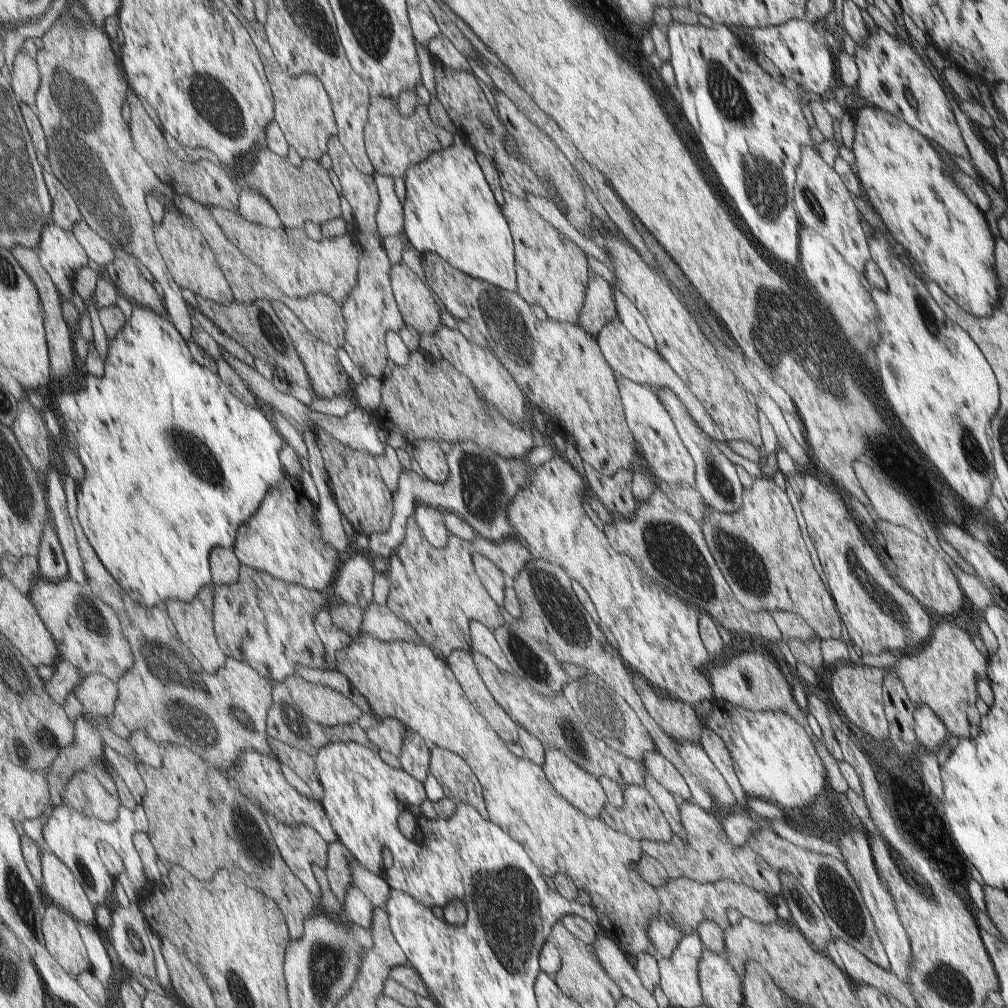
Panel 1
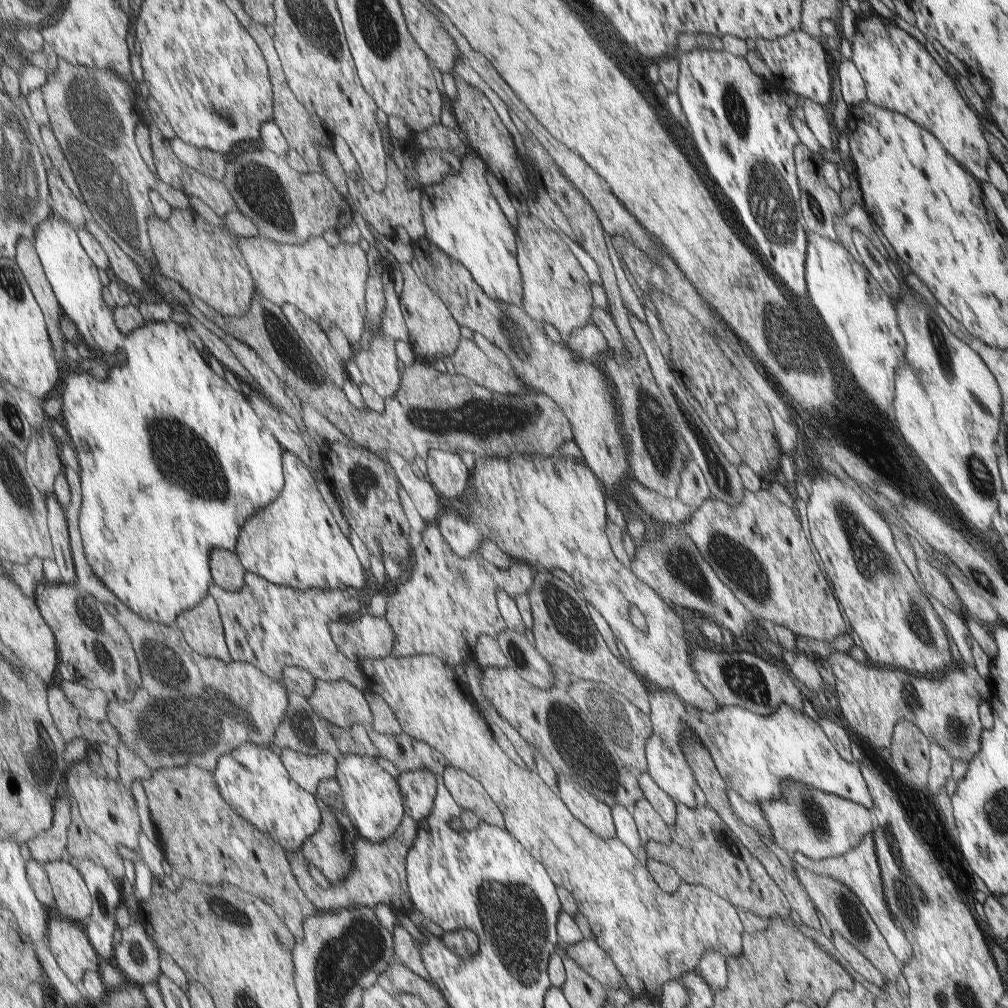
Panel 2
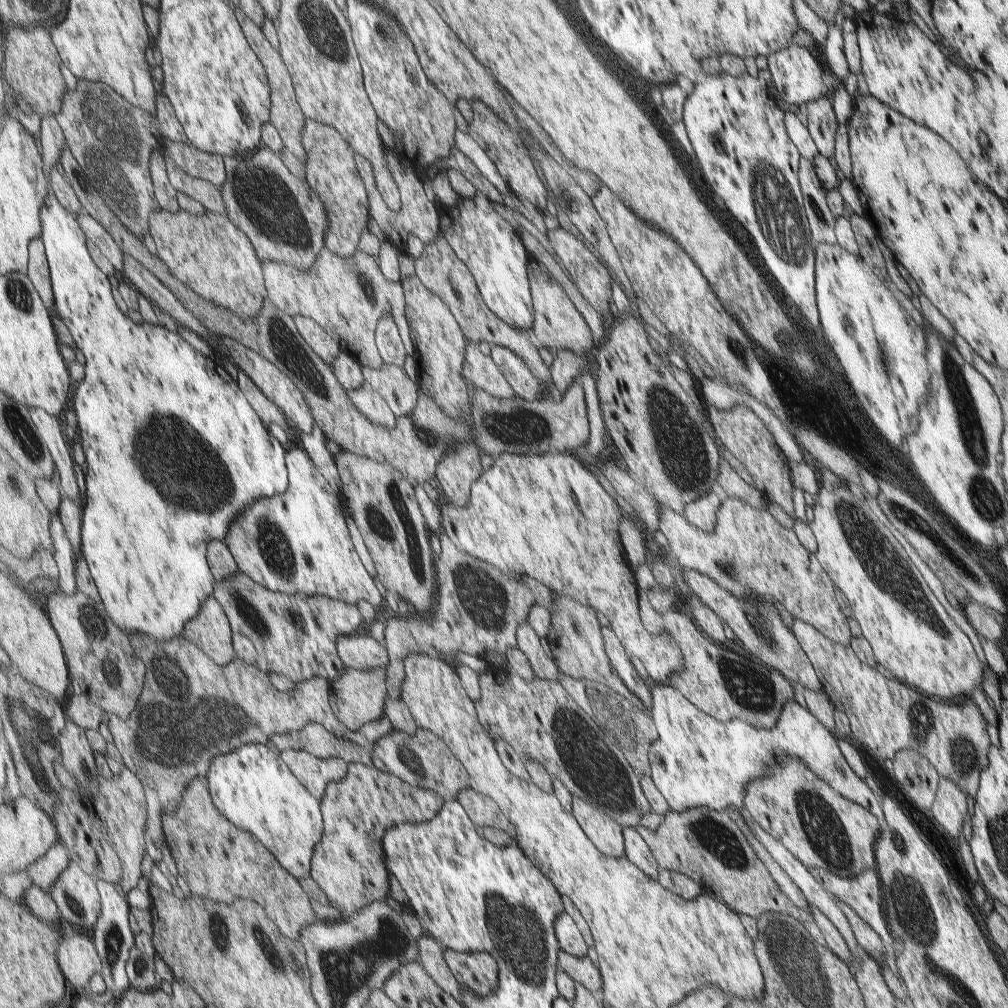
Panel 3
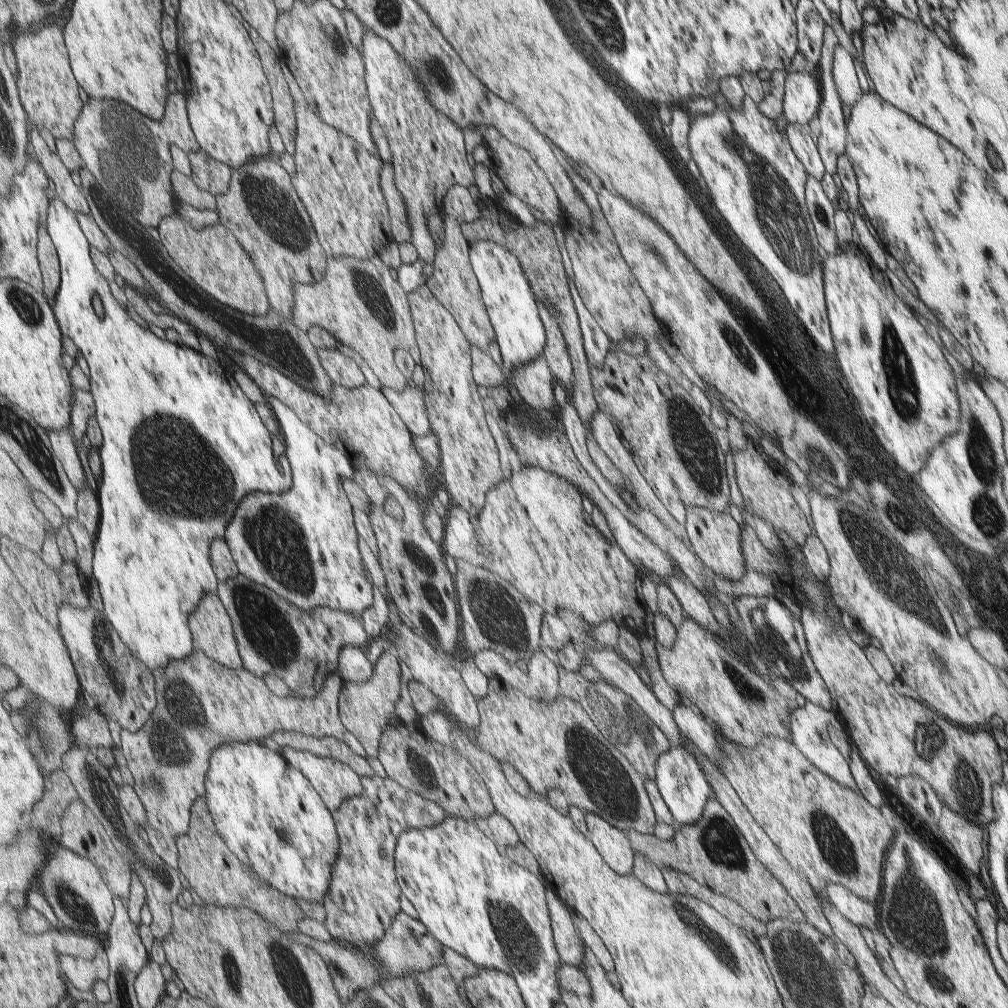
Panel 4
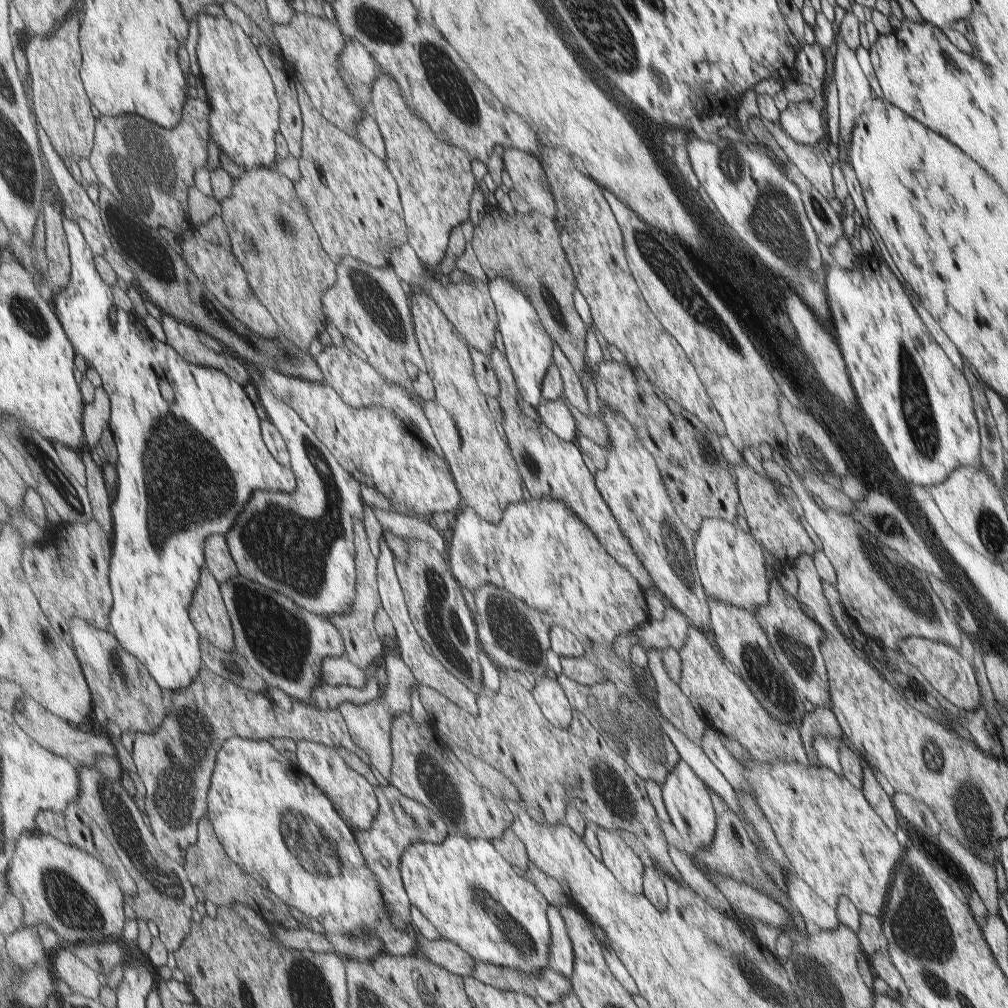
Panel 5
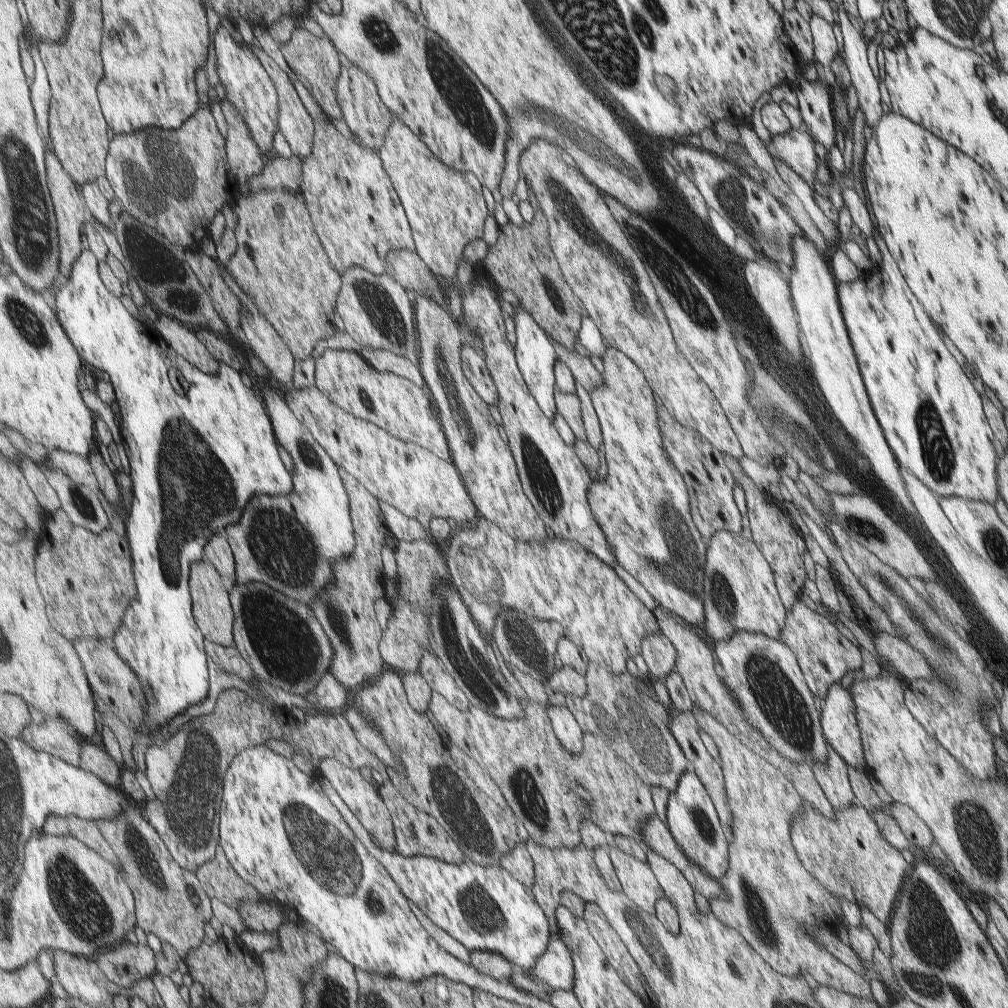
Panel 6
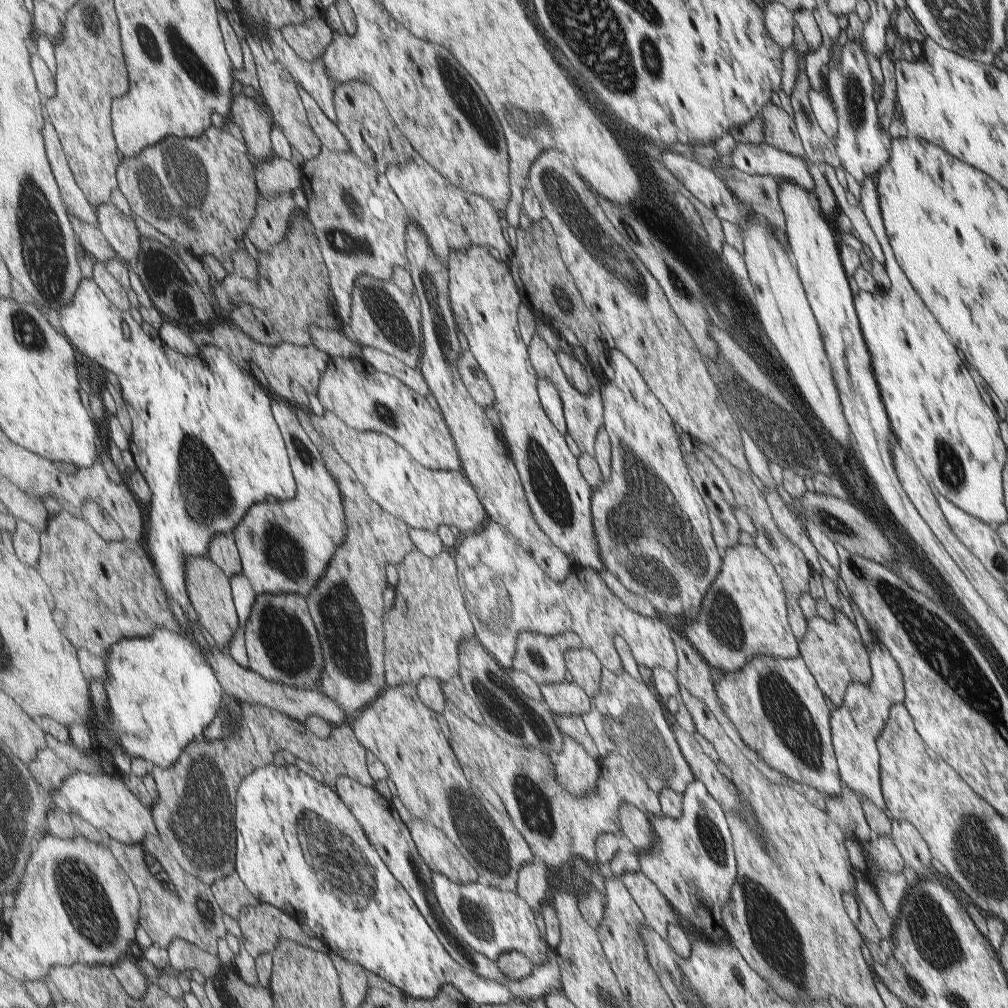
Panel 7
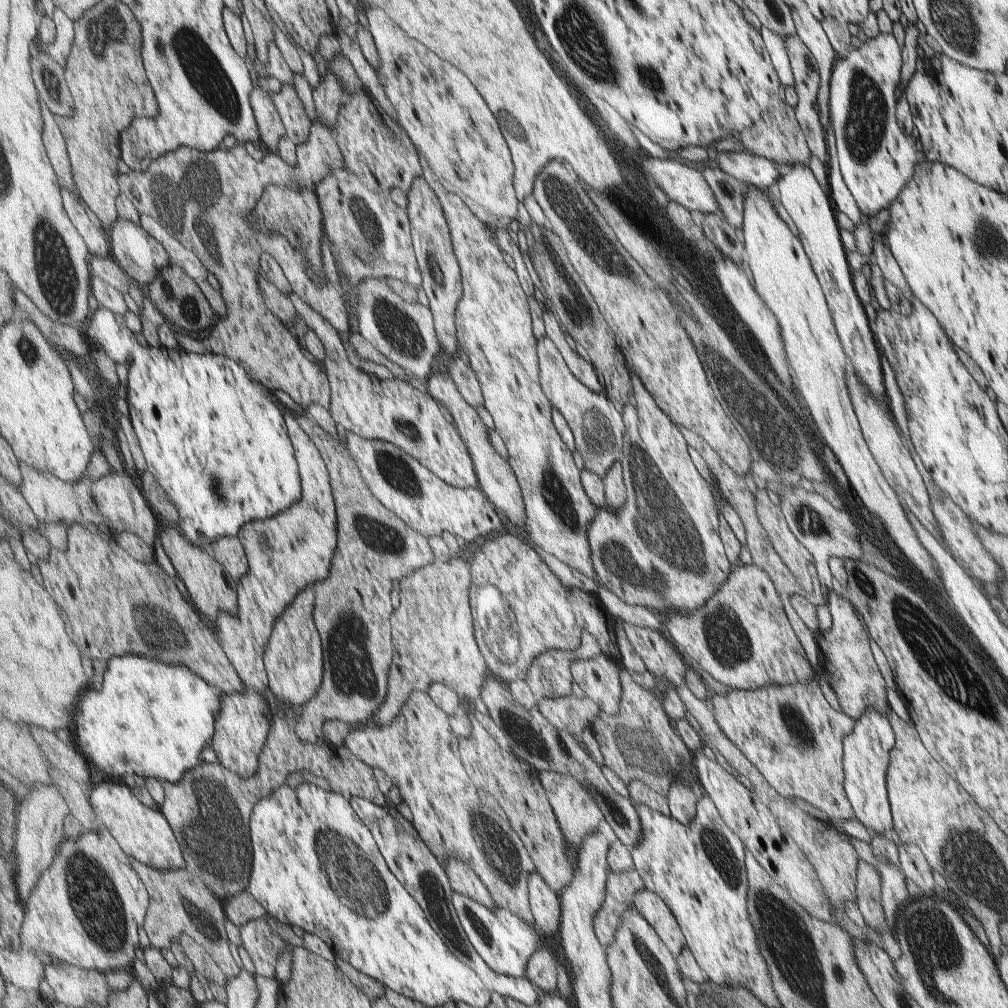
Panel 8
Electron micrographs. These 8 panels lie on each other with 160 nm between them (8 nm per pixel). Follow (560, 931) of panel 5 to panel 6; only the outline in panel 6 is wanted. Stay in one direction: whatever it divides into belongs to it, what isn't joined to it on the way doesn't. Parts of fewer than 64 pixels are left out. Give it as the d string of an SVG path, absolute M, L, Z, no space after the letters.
M553 934L550 938L548 949L543 957L537 962L532 971L526 969L527 972L533 972L534 976L541 981L550 991L573 991L574 987L574 960L570 950L567 948L565 941L560 934Z

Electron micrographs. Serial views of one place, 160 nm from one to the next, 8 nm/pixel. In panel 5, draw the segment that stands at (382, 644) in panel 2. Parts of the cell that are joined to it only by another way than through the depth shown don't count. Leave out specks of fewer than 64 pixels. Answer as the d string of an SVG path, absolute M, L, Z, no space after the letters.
M345 655L337 658L328 658L322 666L322 680L331 686L354 686L357 689L365 688L369 675L353 664Z

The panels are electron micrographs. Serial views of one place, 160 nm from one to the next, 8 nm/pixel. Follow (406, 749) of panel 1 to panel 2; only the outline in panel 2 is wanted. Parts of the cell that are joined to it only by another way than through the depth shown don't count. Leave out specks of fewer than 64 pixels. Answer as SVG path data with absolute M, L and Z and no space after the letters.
M418 768L417 771L400 774L397 779L406 814L418 823L423 822L434 809L438 778L426 768Z

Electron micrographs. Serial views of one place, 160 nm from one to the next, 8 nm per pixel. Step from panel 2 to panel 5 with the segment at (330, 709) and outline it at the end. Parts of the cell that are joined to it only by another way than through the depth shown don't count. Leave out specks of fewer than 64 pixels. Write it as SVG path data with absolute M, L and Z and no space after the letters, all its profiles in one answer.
M387 651L386 667L388 668L388 687L380 693L376 700L355 705L345 701L340 704L339 709L348 722L352 739L371 757L372 765L378 769L380 774L391 782L391 770L393 770L393 752L391 752L391 726L393 716L406 712L412 712L412 694L414 688L419 684L414 672L401 658L398 651Z

